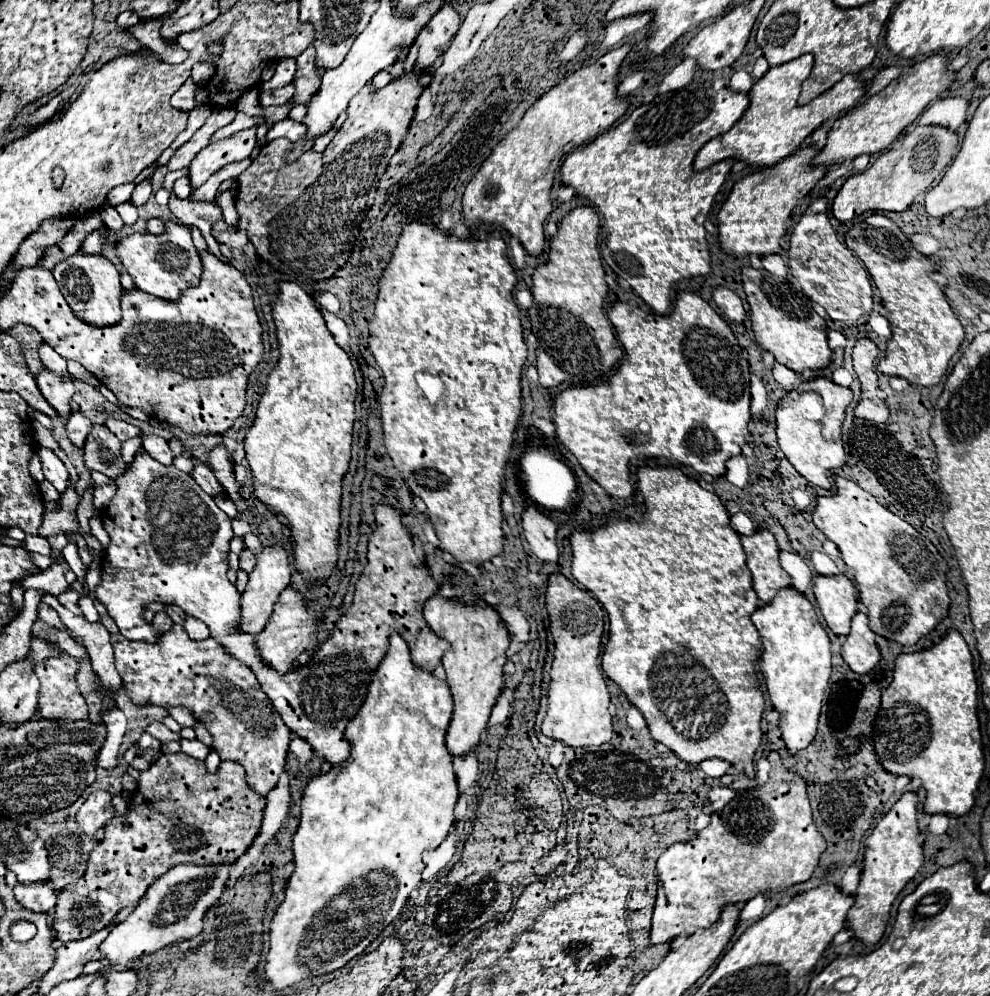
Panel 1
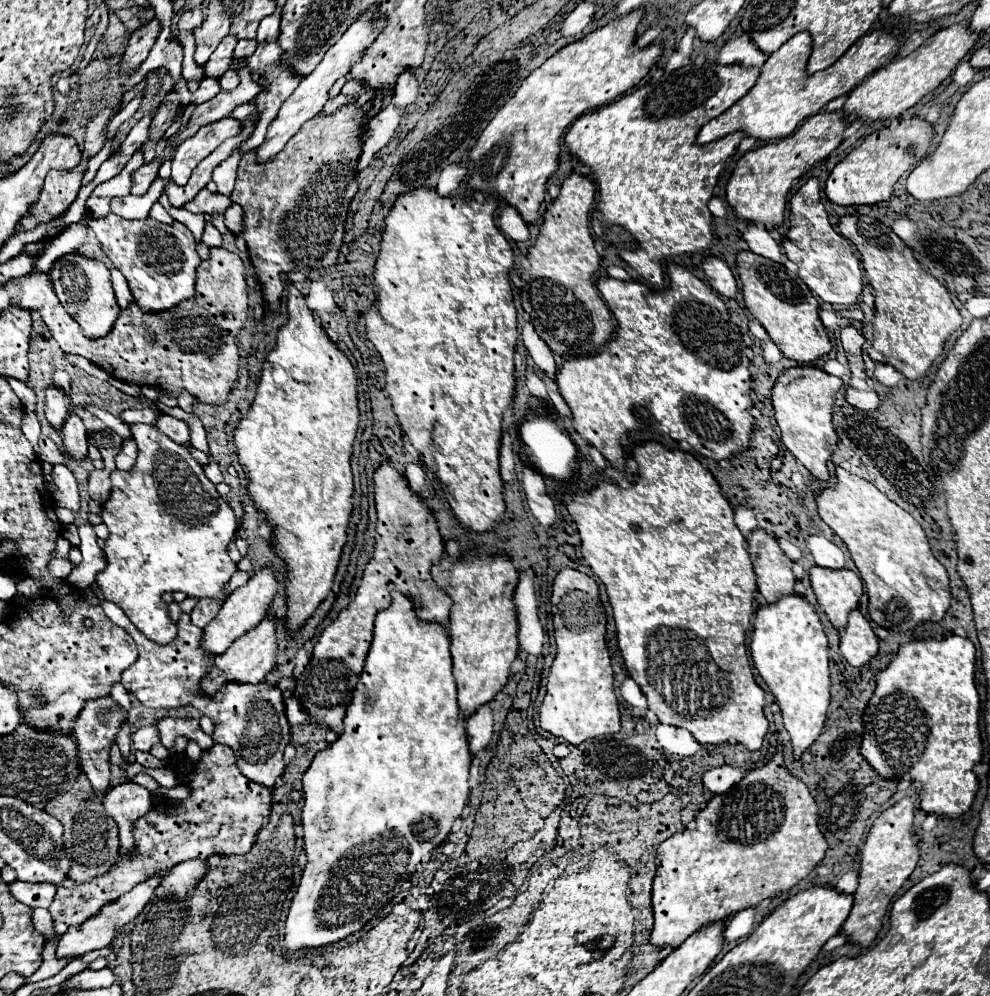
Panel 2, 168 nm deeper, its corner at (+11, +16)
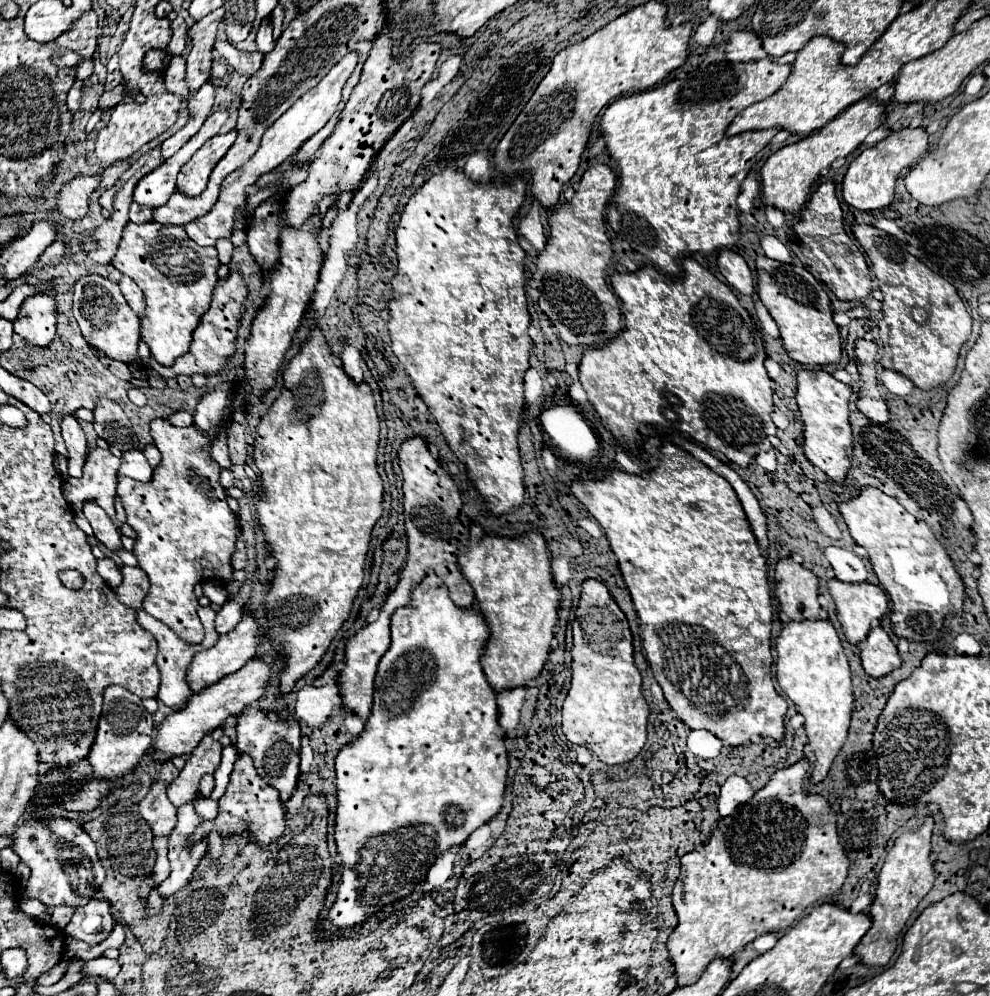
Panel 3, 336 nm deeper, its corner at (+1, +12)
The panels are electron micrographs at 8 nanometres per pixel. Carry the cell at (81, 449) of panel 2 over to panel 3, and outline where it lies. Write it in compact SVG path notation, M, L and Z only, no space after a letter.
M90 448L86 454L84 474L82 478L75 479L64 476L64 496L74 512L80 512L82 502L90 500L96 502L100 508L106 510L112 522L114 512L114 496L116 496L116 472L118 472L120 460L110 450L102 448Z

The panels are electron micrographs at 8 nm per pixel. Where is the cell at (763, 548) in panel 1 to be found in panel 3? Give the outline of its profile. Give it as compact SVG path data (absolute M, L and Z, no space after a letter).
M778 558L774 568L776 598L780 610L790 616L790 620L818 618L818 578L812 570L794 562L794 558Z

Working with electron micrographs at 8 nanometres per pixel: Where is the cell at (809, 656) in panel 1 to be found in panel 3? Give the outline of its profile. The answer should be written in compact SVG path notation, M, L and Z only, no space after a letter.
M792 620L782 626L776 638L776 680L784 694L796 704L798 714L804 716L806 736L816 754L812 782L822 782L828 768L846 742L846 732L852 712L852 682L848 658L842 650L840 638L828 620Z

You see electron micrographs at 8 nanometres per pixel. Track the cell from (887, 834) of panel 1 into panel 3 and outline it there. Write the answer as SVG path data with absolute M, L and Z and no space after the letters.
M926 816L918 828L900 834L886 854L886 860L878 874L876 898L868 910L872 926L866 932L866 936L860 940L858 948L854 948L854 954L866 966L886 966L890 962L896 950L896 940L898 940L900 930L904 928L912 910L918 906L918 902L926 896L926 892L934 884L934 868L930 862L932 824L934 824L932 818Z

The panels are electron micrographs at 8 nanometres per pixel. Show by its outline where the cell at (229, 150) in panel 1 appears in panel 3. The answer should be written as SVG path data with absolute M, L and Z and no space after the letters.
M236 130L226 134L212 136L180 170L178 174L178 190L186 196L198 196L208 182L210 172L220 162L220 158L228 152L228 148L236 140Z

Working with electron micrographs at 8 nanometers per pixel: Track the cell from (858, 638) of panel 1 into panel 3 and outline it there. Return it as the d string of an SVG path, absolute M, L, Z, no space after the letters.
M874 626L868 632L866 640L860 644L860 658L862 658L862 668L872 678L886 676L888 672L900 666L896 644L880 626Z

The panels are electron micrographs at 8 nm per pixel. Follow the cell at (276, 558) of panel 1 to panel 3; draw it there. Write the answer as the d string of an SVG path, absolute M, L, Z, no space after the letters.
M244 610L238 626L232 632L222 634L218 638L218 642L210 650L194 656L192 664L188 666L188 684L190 684L190 688L194 692L200 692L202 688L218 682L222 676L232 674L238 668L242 668L256 654L256 648L258 648L258 642L260 642L258 634L260 634L260 622L254 618L254 612L252 610Z

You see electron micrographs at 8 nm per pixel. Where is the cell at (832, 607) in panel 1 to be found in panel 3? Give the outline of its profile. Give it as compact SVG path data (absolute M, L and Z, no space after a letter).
M836 578L828 580L828 592L836 602L836 614L846 638L858 644L866 638L872 624L878 624L888 608L888 598L876 584L846 584Z

